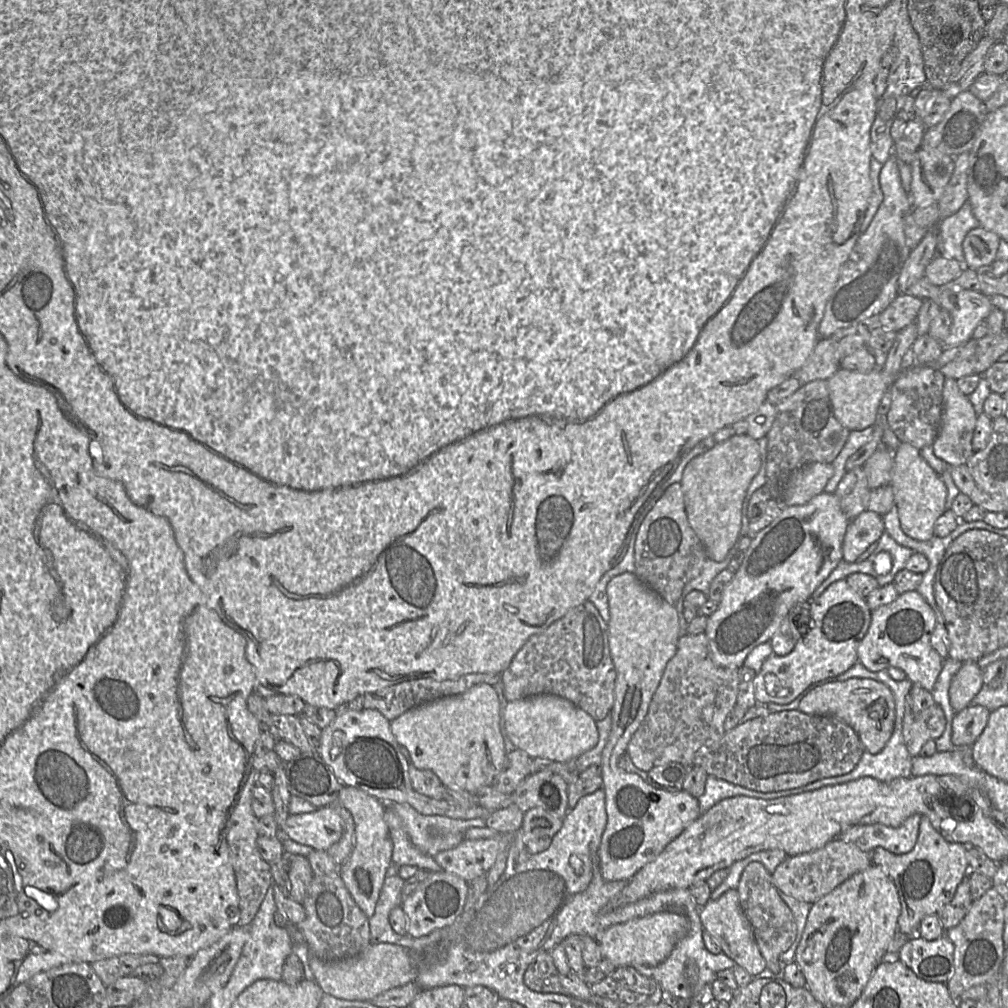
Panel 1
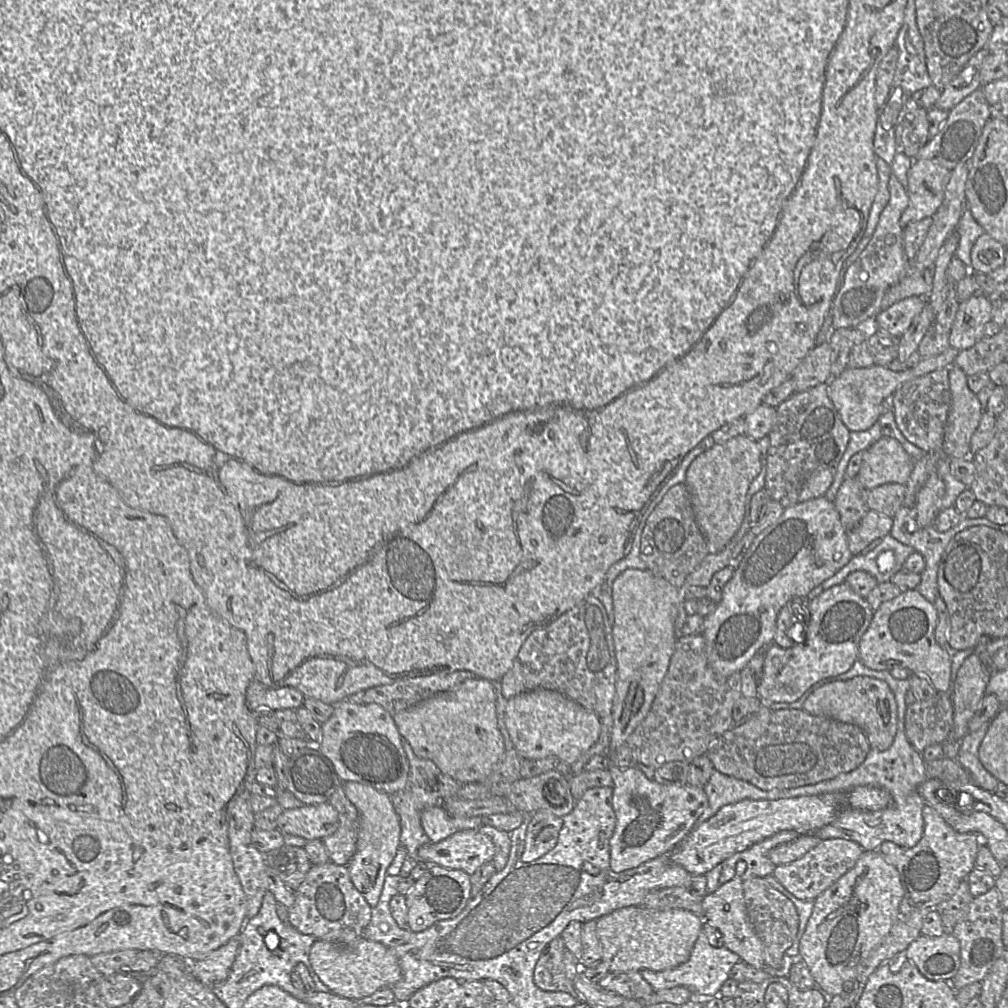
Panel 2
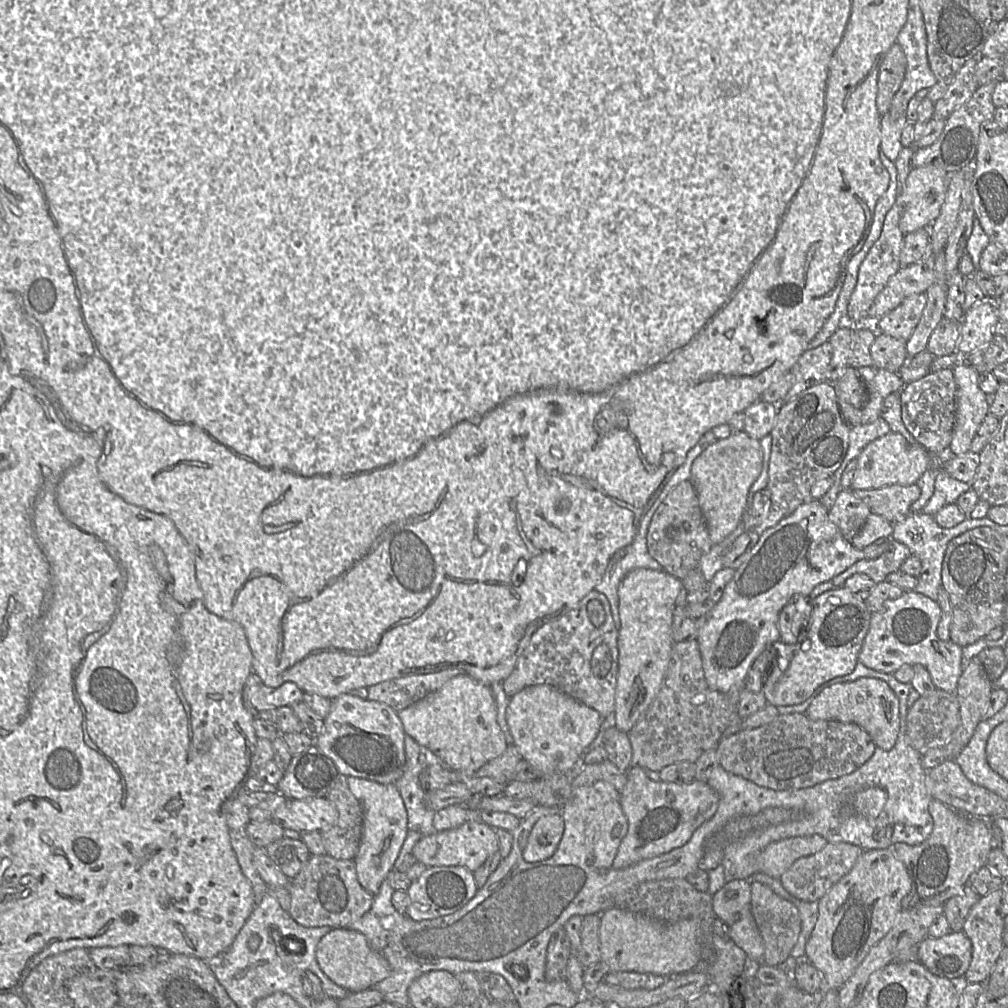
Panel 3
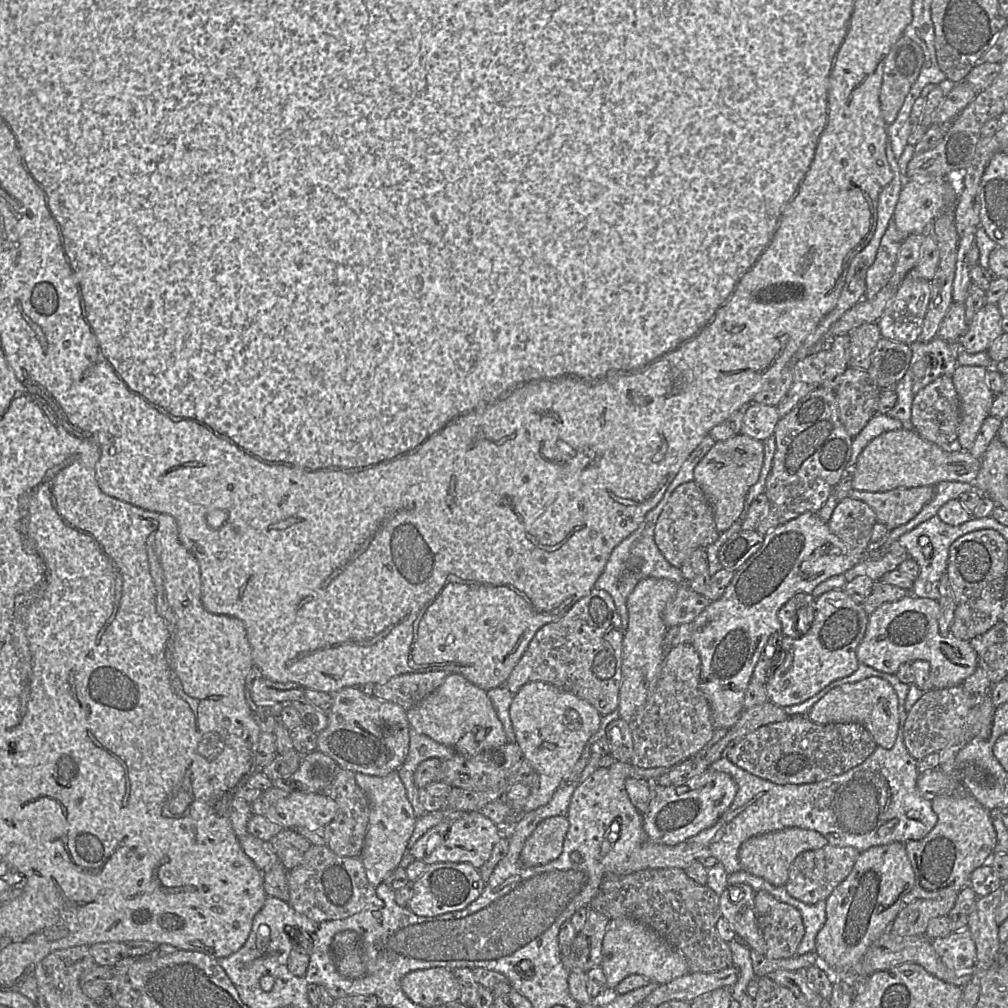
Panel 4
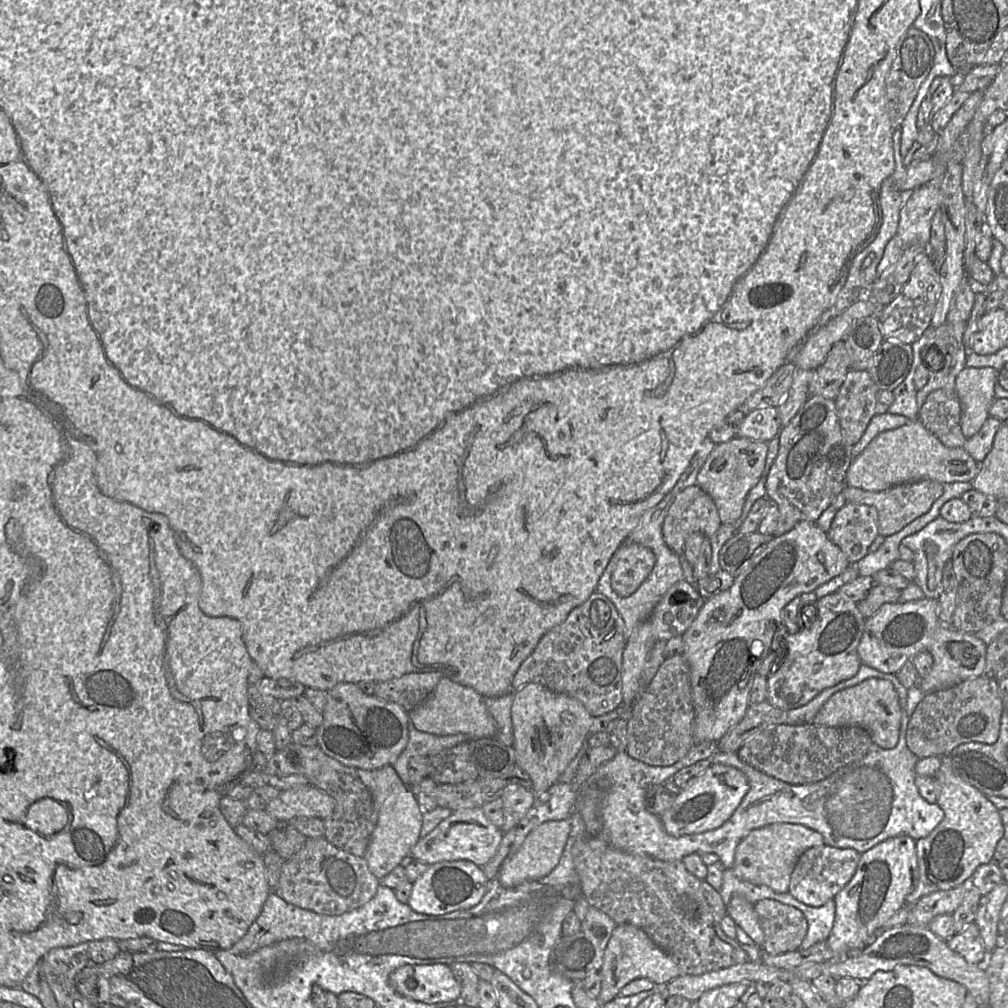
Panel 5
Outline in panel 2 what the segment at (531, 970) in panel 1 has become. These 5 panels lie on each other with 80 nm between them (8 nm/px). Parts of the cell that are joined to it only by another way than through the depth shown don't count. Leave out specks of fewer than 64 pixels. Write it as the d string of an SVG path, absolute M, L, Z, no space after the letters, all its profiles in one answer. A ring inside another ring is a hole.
M561 936L548 943L535 965L533 980L535 985L544 991L567 992L576 998L581 998L565 972L563 954L566 950Z

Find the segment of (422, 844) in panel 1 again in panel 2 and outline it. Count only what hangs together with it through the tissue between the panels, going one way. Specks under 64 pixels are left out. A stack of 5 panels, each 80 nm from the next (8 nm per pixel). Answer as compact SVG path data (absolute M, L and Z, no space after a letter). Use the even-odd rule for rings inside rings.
M442 805L424 809L420 820L431 843L438 843L461 830L478 829L483 824L480 816L455 817L450 815Z

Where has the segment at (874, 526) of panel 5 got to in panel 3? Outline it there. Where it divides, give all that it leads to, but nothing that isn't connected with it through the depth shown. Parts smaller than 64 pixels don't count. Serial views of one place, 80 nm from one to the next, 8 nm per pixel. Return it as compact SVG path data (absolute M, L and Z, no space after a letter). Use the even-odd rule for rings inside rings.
M841 490L834 506L829 511L829 519L838 528L844 539L851 543L853 538L861 531L871 511L860 499L853 495L853 490Z

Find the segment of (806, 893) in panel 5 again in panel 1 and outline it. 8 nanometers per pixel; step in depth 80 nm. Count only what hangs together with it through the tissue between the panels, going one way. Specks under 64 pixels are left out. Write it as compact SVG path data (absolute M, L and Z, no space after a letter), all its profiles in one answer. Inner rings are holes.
M835 838L818 849L799 855L788 856L777 866L772 876L779 892L781 891L785 895L799 901L813 904L849 877L866 869L871 864L869 853L863 851L852 842Z

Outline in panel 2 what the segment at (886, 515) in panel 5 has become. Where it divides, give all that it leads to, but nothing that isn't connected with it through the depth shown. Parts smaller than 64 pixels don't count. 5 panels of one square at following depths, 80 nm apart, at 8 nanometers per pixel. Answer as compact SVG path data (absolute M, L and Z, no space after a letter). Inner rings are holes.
M888 483L863 490L862 498L869 510L893 518L903 505L905 493L905 485Z

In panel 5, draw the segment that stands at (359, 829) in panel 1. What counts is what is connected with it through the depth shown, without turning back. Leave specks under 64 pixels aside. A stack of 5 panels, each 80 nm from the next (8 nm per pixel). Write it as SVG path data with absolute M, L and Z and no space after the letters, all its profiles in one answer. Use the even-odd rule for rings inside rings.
M386 765L376 770L357 769L357 774L371 792L377 811L377 823L363 857L370 872L381 879L400 865L401 860L410 854L411 849L420 840L424 812L412 788L402 782L393 765Z

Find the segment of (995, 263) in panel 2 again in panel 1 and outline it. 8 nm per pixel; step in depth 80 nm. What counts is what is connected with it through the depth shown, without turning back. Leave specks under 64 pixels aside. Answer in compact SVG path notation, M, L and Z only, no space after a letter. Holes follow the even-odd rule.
M979 226L965 236L962 249L965 268L982 271L996 260L1000 238L993 232Z

